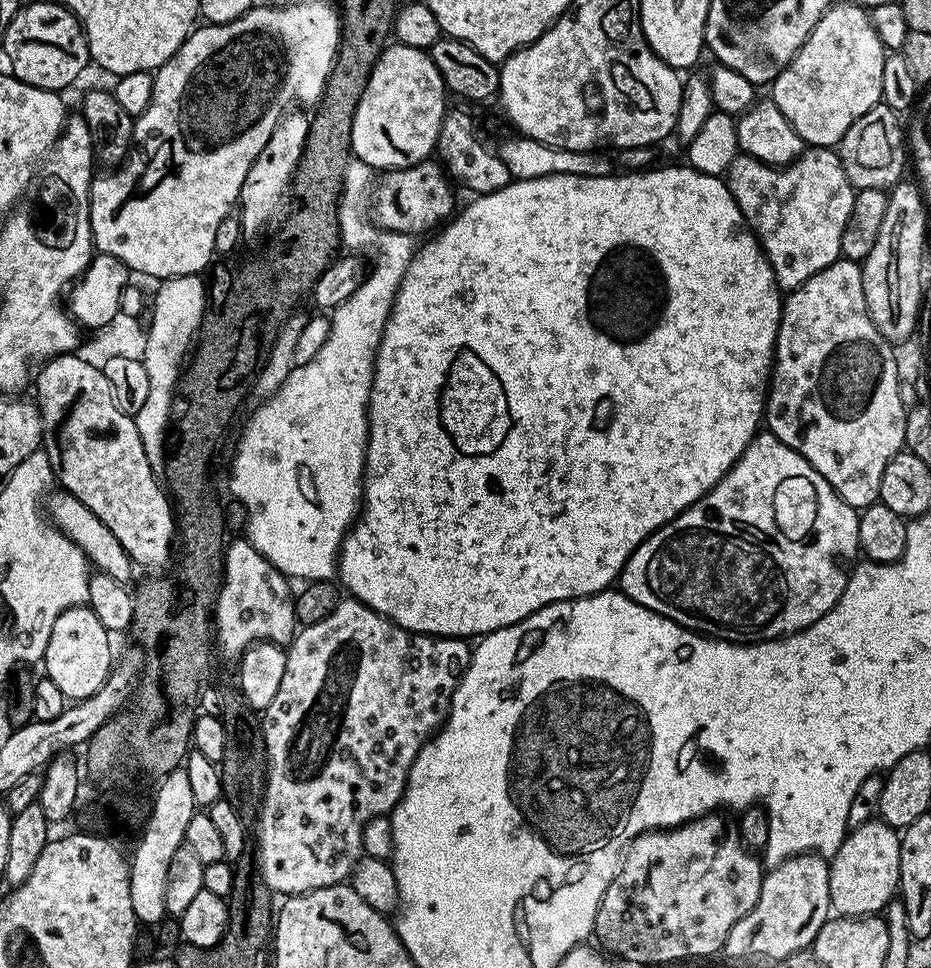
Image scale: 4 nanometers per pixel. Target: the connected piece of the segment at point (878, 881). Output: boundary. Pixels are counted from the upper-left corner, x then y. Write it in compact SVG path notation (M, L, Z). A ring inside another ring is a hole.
M879 818L870 819L845 835L844 842L838 846L828 865L829 902L836 916L874 916L885 911L900 887L900 838L897 829Z

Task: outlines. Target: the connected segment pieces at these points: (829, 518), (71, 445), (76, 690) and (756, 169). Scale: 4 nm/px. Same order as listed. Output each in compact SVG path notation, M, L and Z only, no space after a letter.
M767 430L757 431L752 441L744 447L744 452L732 464L722 479L707 492L701 500L678 513L668 524L663 524L656 532L652 532L634 550L634 554L625 562L624 570L618 577L619 587L625 596L634 602L670 618L675 624L691 628L705 636L717 640L730 640L738 644L746 644L757 640L775 640L779 637L799 632L801 628L809 628L818 618L822 618L842 598L842 590L848 581L849 565L857 559L861 551L859 544L859 515L857 509L851 508L832 487L790 446L786 446L776 435Z
M75 354L54 356L39 365L34 376L34 388L35 384L35 399L44 422L46 451L59 487L78 498L78 502L85 504L107 526L110 534L122 542L133 565L167 569L172 539L178 536L178 520L175 515L172 517L169 493L164 493L156 481L157 469L148 461L141 425L118 407L104 370L82 362Z
M87 606L67 608L62 614L58 614L58 622L54 622L54 630L50 630L50 642L46 642L42 667L45 668L46 678L62 690L65 701L77 702L94 695L104 685L108 673L114 667L114 655L112 656L112 644L109 632L98 622L98 614Z
M805 147L804 153L794 163L783 168L774 168L740 154L728 168L726 183L738 210L742 210L744 221L756 235L781 289L802 286L802 282L818 274L818 270L826 270L826 266L841 259L842 230L846 230L846 218L850 218L850 210L854 210L857 189L852 187L850 178L846 178L840 157L832 148Z

